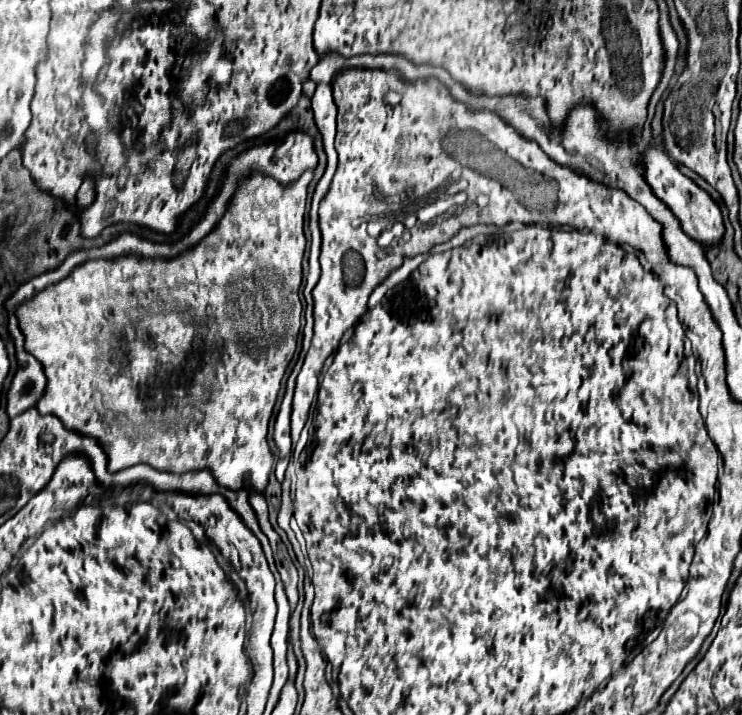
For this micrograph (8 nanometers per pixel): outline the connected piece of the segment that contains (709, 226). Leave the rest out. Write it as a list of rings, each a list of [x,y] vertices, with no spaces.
[[[652,147],[646,153],[646,181],[650,181],[658,199],[662,199],[670,207],[670,211],[678,217],[686,235],[690,235],[704,247],[718,245],[724,239],[724,223],[722,223],[722,211],[718,203],[704,189],[700,189],[692,179],[682,175],[672,163],[672,159],[658,147]]]

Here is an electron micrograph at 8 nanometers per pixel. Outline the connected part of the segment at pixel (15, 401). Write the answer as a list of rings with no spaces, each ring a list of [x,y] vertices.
[[[16,315],[10,317],[10,335],[14,337],[16,343],[18,371],[8,389],[8,417],[16,417],[26,409],[34,407],[36,399],[44,395],[46,375],[42,363],[38,363],[38,359],[24,349],[24,333],[20,331]]]

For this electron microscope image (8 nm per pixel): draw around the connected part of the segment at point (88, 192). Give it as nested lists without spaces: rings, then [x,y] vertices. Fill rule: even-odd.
[[[84,179],[78,191],[78,207],[88,207],[94,201],[94,183],[92,179]]]

